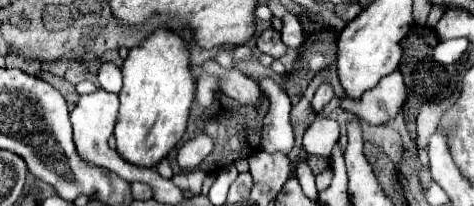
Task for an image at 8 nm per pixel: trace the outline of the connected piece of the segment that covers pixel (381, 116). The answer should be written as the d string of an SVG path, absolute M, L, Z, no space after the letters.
M399 70L383 77L376 87L359 100L345 97L340 107L357 115L369 125L389 125L397 113L405 109L407 87Z

